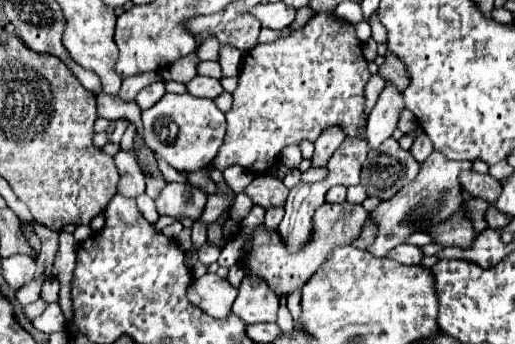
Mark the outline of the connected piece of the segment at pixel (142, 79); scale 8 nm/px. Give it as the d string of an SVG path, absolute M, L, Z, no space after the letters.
M148 72L148 74L138 74L138 76L132 76L132 78L126 78L126 80L122 80L122 86L120 86L118 96L120 96L124 102L132 102L132 100L136 98L136 94L138 94L144 86L148 86L148 84L152 84L152 82L158 82L158 80L162 80L160 72Z

